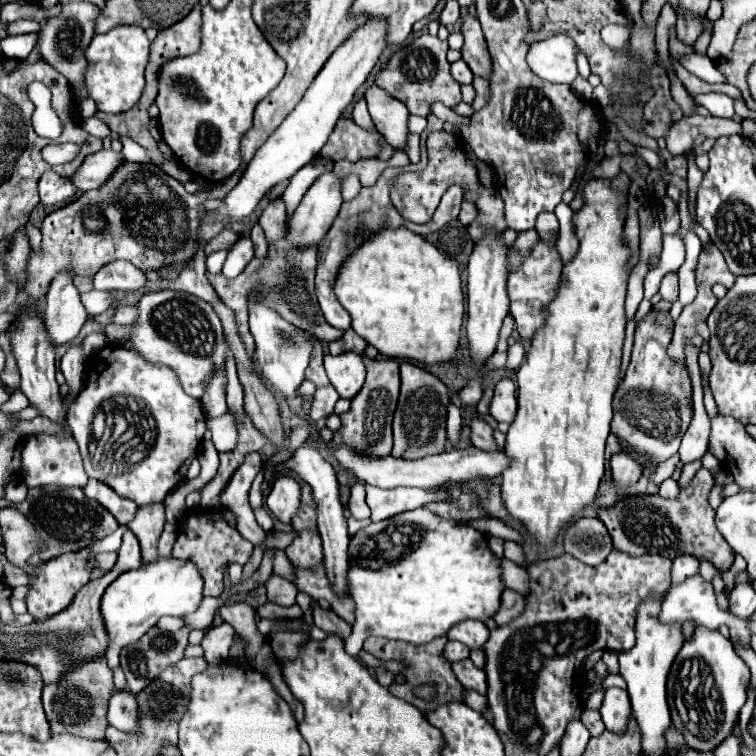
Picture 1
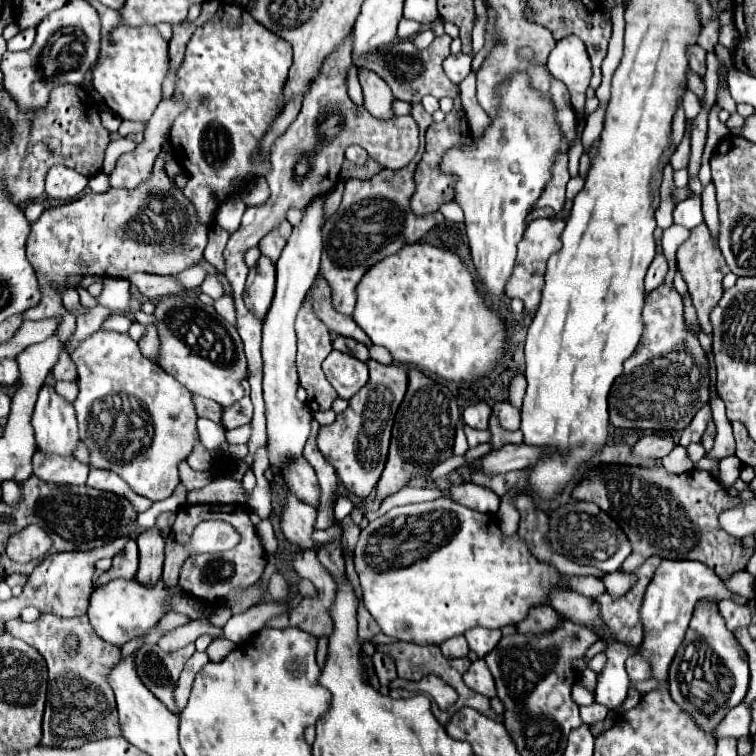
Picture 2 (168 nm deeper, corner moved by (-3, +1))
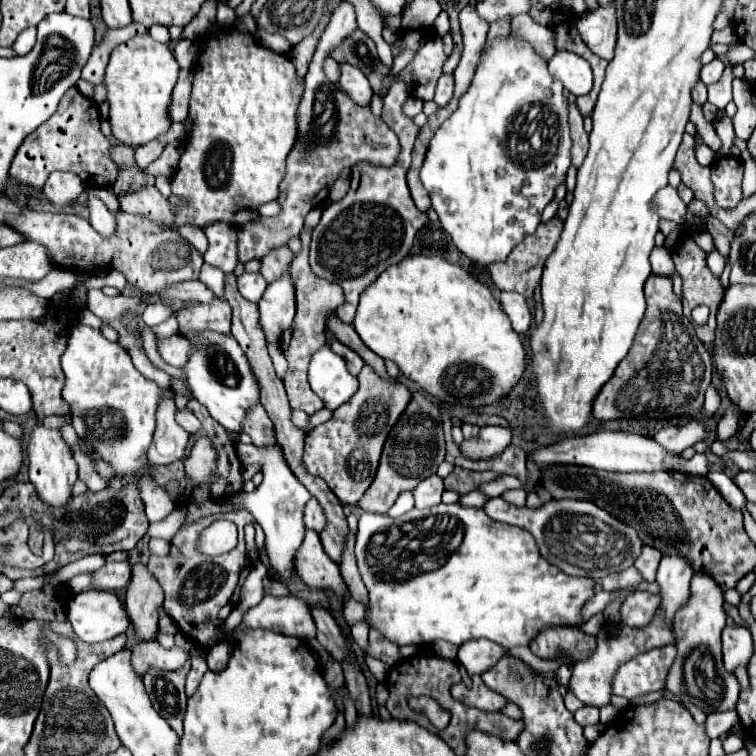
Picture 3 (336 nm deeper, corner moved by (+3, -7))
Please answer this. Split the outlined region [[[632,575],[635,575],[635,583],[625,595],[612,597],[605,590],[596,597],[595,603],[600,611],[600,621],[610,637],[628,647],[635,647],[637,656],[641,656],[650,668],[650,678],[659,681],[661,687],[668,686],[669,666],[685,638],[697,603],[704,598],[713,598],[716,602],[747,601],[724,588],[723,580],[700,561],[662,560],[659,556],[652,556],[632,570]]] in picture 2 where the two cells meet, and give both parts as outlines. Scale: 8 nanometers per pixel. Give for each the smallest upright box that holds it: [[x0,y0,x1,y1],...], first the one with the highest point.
[[595,556,661,648],[636,560,746,686]]

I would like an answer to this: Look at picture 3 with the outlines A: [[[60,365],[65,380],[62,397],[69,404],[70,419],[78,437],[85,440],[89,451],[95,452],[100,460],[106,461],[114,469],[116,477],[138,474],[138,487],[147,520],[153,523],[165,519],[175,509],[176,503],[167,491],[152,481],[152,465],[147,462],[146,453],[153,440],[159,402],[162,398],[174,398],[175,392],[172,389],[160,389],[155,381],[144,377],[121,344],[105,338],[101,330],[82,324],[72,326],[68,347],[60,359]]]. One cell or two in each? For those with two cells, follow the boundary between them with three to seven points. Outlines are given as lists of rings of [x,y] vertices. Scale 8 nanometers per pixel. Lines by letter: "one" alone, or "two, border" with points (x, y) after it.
A: one

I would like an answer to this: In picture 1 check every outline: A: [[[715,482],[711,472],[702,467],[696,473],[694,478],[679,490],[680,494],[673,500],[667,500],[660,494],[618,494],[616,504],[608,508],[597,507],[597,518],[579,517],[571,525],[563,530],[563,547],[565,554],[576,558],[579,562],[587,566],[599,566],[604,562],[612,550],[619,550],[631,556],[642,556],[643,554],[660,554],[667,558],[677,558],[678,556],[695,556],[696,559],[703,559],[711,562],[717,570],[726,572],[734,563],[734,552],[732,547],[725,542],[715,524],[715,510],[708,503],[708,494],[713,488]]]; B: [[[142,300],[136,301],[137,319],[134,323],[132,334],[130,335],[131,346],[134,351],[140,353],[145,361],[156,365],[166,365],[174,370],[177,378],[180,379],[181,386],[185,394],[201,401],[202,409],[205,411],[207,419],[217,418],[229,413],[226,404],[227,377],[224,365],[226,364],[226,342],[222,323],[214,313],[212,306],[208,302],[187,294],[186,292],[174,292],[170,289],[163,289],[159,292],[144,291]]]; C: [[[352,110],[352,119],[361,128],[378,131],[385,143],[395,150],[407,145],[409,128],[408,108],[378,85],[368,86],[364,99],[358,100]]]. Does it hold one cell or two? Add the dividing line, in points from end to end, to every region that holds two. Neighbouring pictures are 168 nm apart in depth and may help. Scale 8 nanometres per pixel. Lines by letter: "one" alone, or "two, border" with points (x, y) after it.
A: two, border (597, 518), (606, 527), (614, 548)
B: two, border (223, 368), (208, 382), (201, 400)
C: two, border (364, 98), (369, 114), (375, 130)

